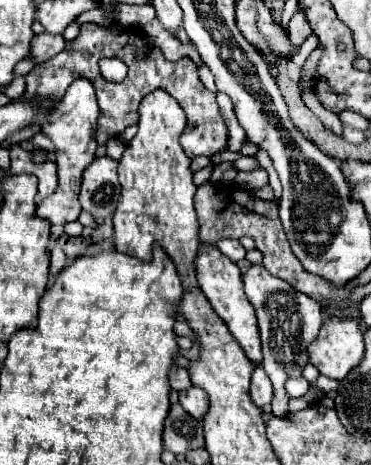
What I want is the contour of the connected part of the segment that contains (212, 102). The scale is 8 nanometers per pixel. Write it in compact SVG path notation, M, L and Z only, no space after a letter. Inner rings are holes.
M82 24L80 34L72 40L66 42L66 48L50 58L50 62L44 62L42 66L34 66L30 74L26 76L26 98L32 96L50 96L54 100L62 98L66 88L76 80L76 78L88 78L94 88L96 88L96 98L100 106L100 118L98 118L98 130L96 130L96 140L98 144L106 144L110 136L120 136L126 126L132 122L138 122L138 104L140 100L150 94L156 88L164 88L170 92L178 104L184 108L188 126L180 138L180 144L184 152L190 158L196 158L200 154L212 156L216 150L216 134L226 134L226 124L222 120L222 114L216 104L216 94L212 94L200 80L198 68L190 58L182 58L178 62L168 62L158 48L152 48L146 42L146 34L140 26L134 28L134 34L126 28L120 28L116 24L104 28L96 24ZM100 58L120 58L128 66L128 76L122 82L110 82L106 80L100 70L98 70L98 60ZM214 134L214 136L212 136ZM214 148L214 152L212 152Z

